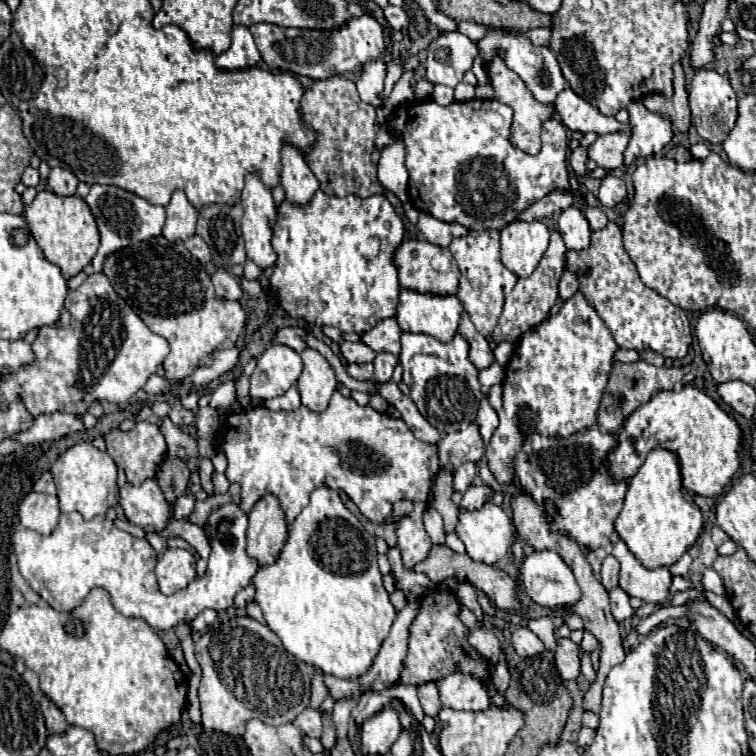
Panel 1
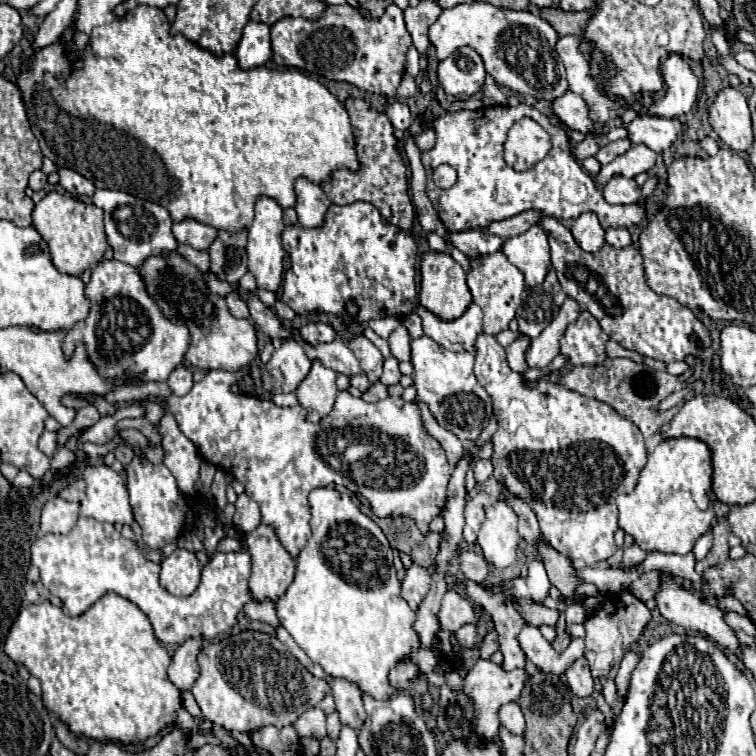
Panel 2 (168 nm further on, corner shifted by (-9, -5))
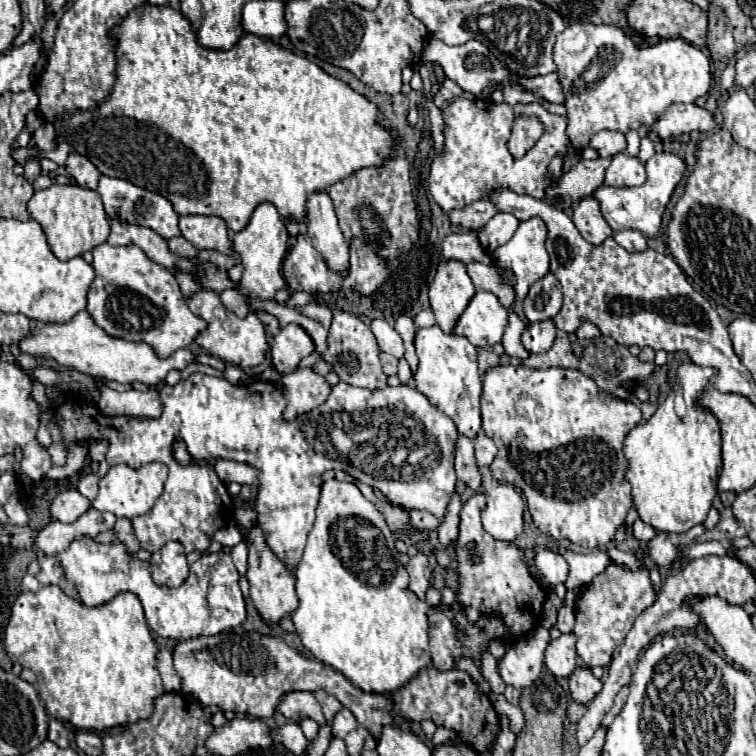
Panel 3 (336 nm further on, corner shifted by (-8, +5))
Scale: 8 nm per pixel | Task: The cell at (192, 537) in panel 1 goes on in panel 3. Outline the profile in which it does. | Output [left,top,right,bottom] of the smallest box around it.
[231,541,247,575]

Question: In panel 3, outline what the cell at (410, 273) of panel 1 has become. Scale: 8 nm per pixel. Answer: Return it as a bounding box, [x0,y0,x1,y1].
[429,259,475,333]

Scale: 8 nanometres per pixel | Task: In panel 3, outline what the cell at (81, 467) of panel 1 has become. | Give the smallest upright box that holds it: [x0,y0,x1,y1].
[91,463,167,519]

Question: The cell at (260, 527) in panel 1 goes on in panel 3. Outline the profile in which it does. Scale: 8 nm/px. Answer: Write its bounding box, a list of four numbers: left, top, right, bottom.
[245,525,299,623]

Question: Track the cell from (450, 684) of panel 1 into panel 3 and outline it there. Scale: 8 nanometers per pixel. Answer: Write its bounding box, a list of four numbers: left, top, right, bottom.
[497,627,549,689]

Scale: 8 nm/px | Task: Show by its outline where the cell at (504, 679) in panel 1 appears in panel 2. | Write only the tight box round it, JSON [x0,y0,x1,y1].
[498,703,526,735]

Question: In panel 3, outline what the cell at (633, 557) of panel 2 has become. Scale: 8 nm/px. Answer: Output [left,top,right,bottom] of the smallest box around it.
[633,519,657,543]

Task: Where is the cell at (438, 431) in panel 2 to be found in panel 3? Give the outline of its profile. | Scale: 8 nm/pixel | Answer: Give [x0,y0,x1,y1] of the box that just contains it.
[455,435,481,491]

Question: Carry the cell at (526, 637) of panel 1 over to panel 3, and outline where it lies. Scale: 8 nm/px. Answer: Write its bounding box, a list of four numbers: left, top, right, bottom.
[545,633,577,677]

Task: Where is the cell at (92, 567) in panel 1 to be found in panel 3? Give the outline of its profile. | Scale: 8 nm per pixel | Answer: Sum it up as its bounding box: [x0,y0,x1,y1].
[57,537,245,641]

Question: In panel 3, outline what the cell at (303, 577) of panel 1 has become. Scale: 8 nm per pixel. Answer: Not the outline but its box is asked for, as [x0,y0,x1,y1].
[289,479,431,693]

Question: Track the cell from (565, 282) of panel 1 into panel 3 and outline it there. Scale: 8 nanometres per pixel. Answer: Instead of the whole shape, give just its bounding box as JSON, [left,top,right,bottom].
[521,319,557,353]

